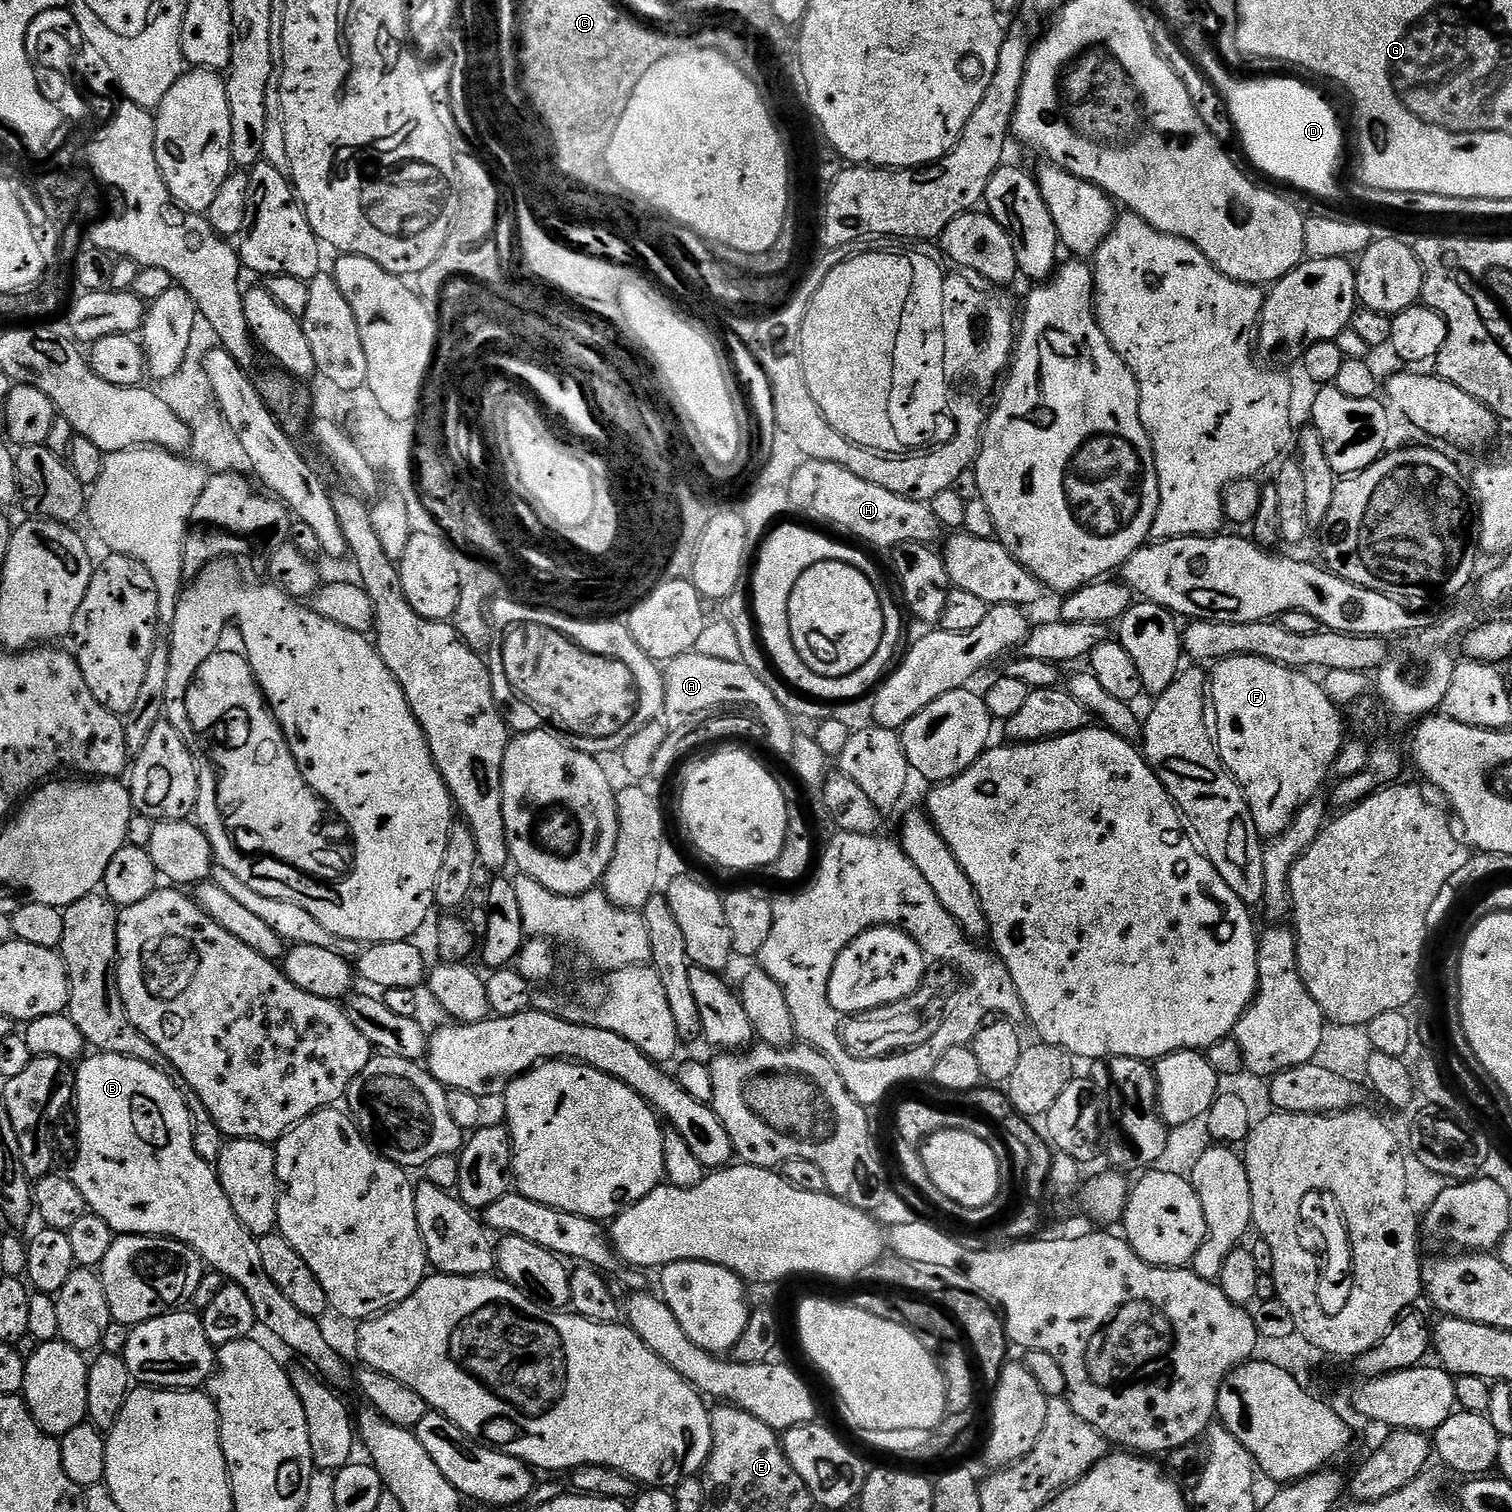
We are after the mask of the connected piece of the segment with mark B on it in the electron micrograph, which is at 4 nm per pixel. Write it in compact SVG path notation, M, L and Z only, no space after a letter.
M96 1052L95 1054L85 1055L79 1061L74 1075L76 1078L74 1089L74 1109L76 1108L76 1161L72 1164L70 1179L74 1182L74 1186L78 1186L78 1190L82 1190L82 1198L88 1203L89 1209L96 1212L102 1218L106 1218L106 1222L110 1225L113 1232L121 1236L164 1236L167 1240L177 1240L186 1246L190 1246L204 1259L205 1265L211 1271L222 1273L225 1281L242 1286L242 1290L246 1290L246 1294L250 1294L250 1298L254 1302L256 1323L261 1329L265 1328L274 1339L281 1340L290 1351L297 1352L304 1359L301 1361L311 1365L333 1389L341 1390L340 1388L348 1388L351 1384L353 1387L354 1372L352 1376L347 1362L340 1357L339 1350L328 1341L328 1336L324 1333L323 1326L320 1325L321 1321L310 1314L302 1314L302 1310L298 1310L294 1306L294 1302L290 1302L290 1298L286 1298L286 1294L282 1294L282 1290L278 1290L278 1286L274 1286L274 1282L270 1282L270 1274L266 1274L266 1266L262 1266L262 1253L258 1251L257 1237L253 1236L250 1230L246 1230L246 1226L242 1226L238 1214L234 1214L234 1206L230 1206L230 1198L226 1198L226 1190L222 1190L220 1177L217 1176L215 1167L202 1162L202 1158L198 1158L198 1150L194 1150L194 1138L192 1137L192 1111L188 1109L188 1103L184 1100L184 1092L181 1089L176 1089L177 1081L168 1072L158 1070L146 1062L135 1060L129 1056L110 1054L109 1052Z

